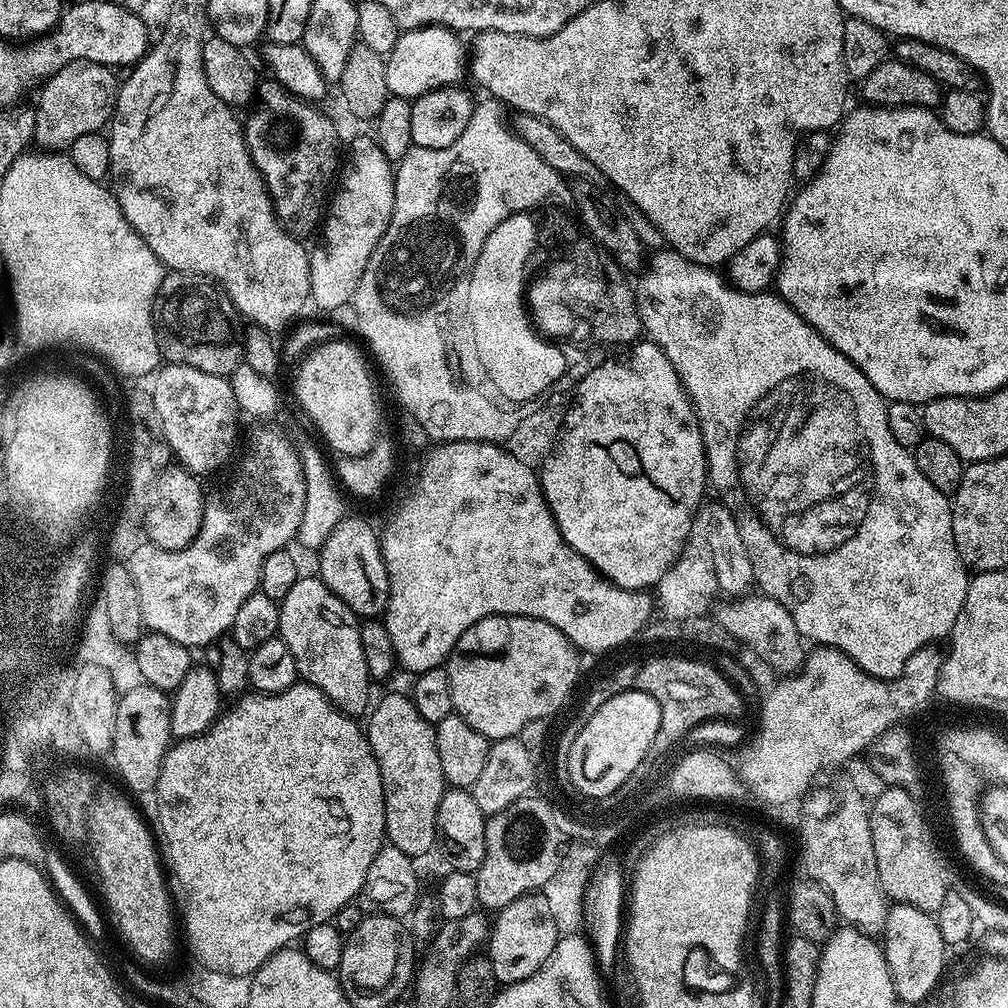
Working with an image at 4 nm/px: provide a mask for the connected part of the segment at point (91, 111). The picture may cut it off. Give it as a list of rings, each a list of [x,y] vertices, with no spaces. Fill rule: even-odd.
[[[76,59],[48,78],[35,105],[35,143],[46,150],[64,150],[83,134],[101,131],[116,107],[118,80],[107,65]]]

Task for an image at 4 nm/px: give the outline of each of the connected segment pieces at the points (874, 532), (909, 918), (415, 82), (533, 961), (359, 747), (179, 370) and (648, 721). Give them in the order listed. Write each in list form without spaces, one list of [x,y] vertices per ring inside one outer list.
[[[671,250],[663,251],[647,261],[646,267],[639,273],[640,281],[634,284],[637,312],[643,331],[648,331],[645,332],[647,339],[658,345],[666,358],[670,358],[670,366],[674,366],[696,409],[704,439],[704,453],[708,459],[708,479],[720,495],[719,503],[738,526],[742,546],[754,570],[755,587],[761,588],[759,591],[763,595],[781,603],[790,612],[805,641],[813,640],[813,645],[838,649],[868,676],[879,680],[893,680],[895,676],[901,676],[914,653],[920,648],[935,645],[935,640],[943,641],[951,633],[962,610],[962,602],[966,602],[970,572],[964,567],[958,546],[954,546],[951,499],[930,486],[926,474],[918,470],[915,455],[902,447],[894,434],[890,434],[888,404],[880,392],[874,390],[870,378],[866,378],[866,374],[862,374],[862,370],[854,366],[846,354],[834,350],[834,346],[830,346],[830,342],[826,342],[826,338],[809,326],[781,296],[773,293],[771,296],[768,290],[741,292],[723,275],[720,277],[715,267],[694,264]]]
[[[893,903],[885,920],[882,947],[894,982],[897,1001],[904,1003],[905,1000],[908,1004],[923,1005],[935,993],[945,975],[946,945],[936,925],[935,915],[909,904]]]
[[[443,26],[409,28],[401,31],[394,50],[389,52],[386,66],[386,86],[394,96],[415,98],[436,88],[451,88],[466,76],[466,44],[453,29]]]
[[[543,894],[523,896],[510,906],[499,909],[490,924],[490,935],[486,941],[486,959],[494,970],[497,985],[503,986],[522,982],[522,978],[530,978],[539,970],[546,958],[554,954],[554,946],[561,938],[558,927],[554,926],[549,905]]]
[[[297,682],[281,692],[245,694],[233,704],[236,705],[229,712],[228,709],[221,711],[204,735],[176,740],[169,747],[154,789],[155,827],[158,829],[158,840],[162,845],[167,871],[173,881],[177,880],[174,896],[178,901],[179,915],[180,912],[184,915],[184,932],[188,935],[188,944],[193,954],[200,959],[197,961],[210,970],[247,976],[257,972],[275,952],[299,941],[309,928],[329,923],[339,908],[353,903],[363,893],[366,870],[370,870],[370,862],[374,862],[378,850],[386,844],[386,810],[382,774],[368,745],[365,729],[361,725],[359,728],[356,725],[359,723],[353,717],[335,708],[313,684]]]
[[[168,363],[168,372],[160,372],[160,380],[156,380],[156,404],[160,404],[160,417],[168,428],[168,441],[184,456],[187,471],[212,472],[231,458],[242,421],[231,379],[194,370],[194,366]]]
[[[625,691],[618,694],[589,717],[570,748],[569,778],[583,796],[610,795],[637,769],[650,749],[654,734],[658,734],[660,707],[648,692]]]

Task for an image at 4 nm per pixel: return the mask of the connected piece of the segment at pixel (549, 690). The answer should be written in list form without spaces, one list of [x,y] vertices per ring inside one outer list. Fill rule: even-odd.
[[[529,616],[482,618],[458,638],[446,661],[452,711],[489,742],[519,737],[526,722],[547,721],[569,703],[568,695],[580,676],[579,658],[566,634],[554,626],[545,627],[541,620]]]

